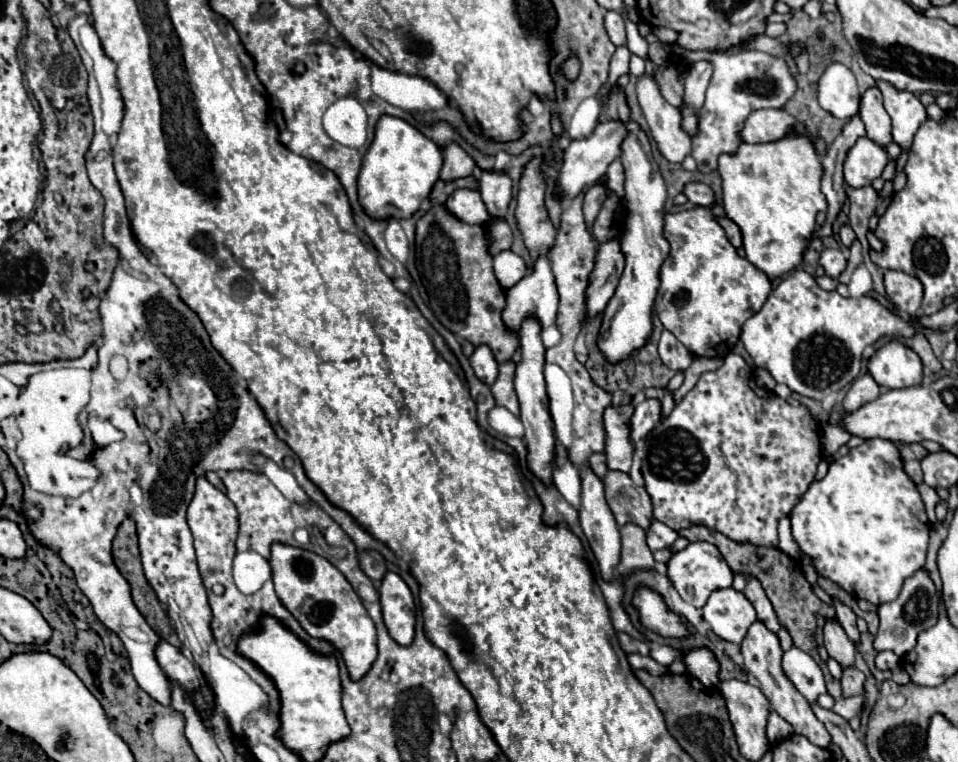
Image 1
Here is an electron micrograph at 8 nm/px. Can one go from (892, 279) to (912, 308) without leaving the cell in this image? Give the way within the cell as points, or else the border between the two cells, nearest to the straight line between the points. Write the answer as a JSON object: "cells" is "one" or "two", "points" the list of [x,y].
{"cells":"one","points":[[905,285],[915,293]]}

